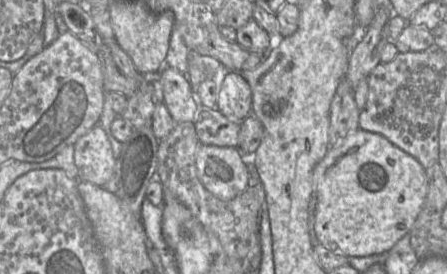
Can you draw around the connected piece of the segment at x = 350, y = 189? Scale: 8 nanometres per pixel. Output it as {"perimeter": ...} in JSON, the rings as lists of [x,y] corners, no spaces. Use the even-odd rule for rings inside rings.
{"perimeter":[[[358,128],[349,133],[341,142],[330,147],[325,157],[315,166],[313,171],[313,191],[316,198],[314,231],[320,244],[335,254],[366,257],[390,251],[403,236],[409,234],[425,202],[428,183],[426,169],[416,158],[395,146],[381,134]]]}

